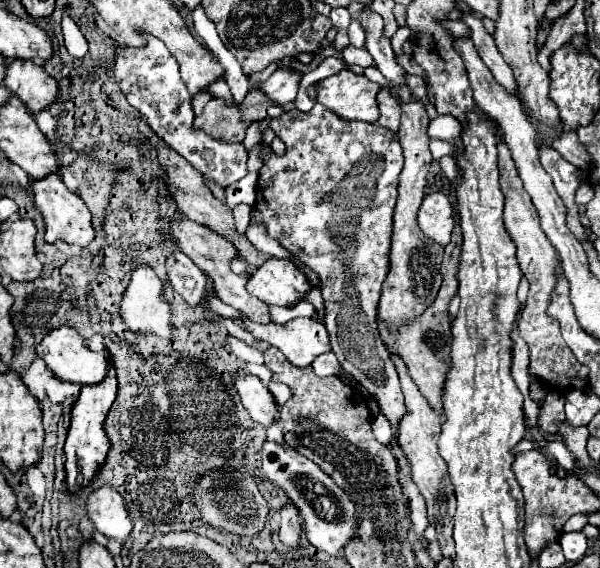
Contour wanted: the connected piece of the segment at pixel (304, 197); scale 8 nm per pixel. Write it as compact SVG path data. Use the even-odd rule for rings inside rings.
M316 103L312 107L312 111L308 111L308 113L290 109L290 111L284 111L277 118L267 118L267 120L252 123L247 128L243 141L247 150L263 139L267 128L271 128L276 136L286 143L286 155L278 157L264 147L264 167L258 177L256 211L252 211L252 219L264 223L270 237L274 237L282 247L286 247L292 255L296 255L306 267L310 267L312 271L318 273L318 277L322 281L322 297L326 303L324 325L330 335L332 351L336 353L342 369L346 373L350 373L356 379L356 383L362 385L378 401L380 413L392 425L390 449L392 449L394 457L398 459L398 481L410 503L412 531L414 531L416 539L420 543L424 543L424 547L426 547L428 541L422 537L422 531L428 527L424 499L422 499L422 493L418 491L416 483L412 481L410 465L396 441L398 423L406 415L404 395L400 389L400 379L398 379L394 361L390 359L390 353L388 353L386 345L382 343L378 325L376 325L376 311L378 311L382 283L390 271L392 215L394 215L396 205L398 175L404 165L398 135L380 125L362 123L362 121L346 121L346 119L338 117L334 111L328 111L324 105Z

